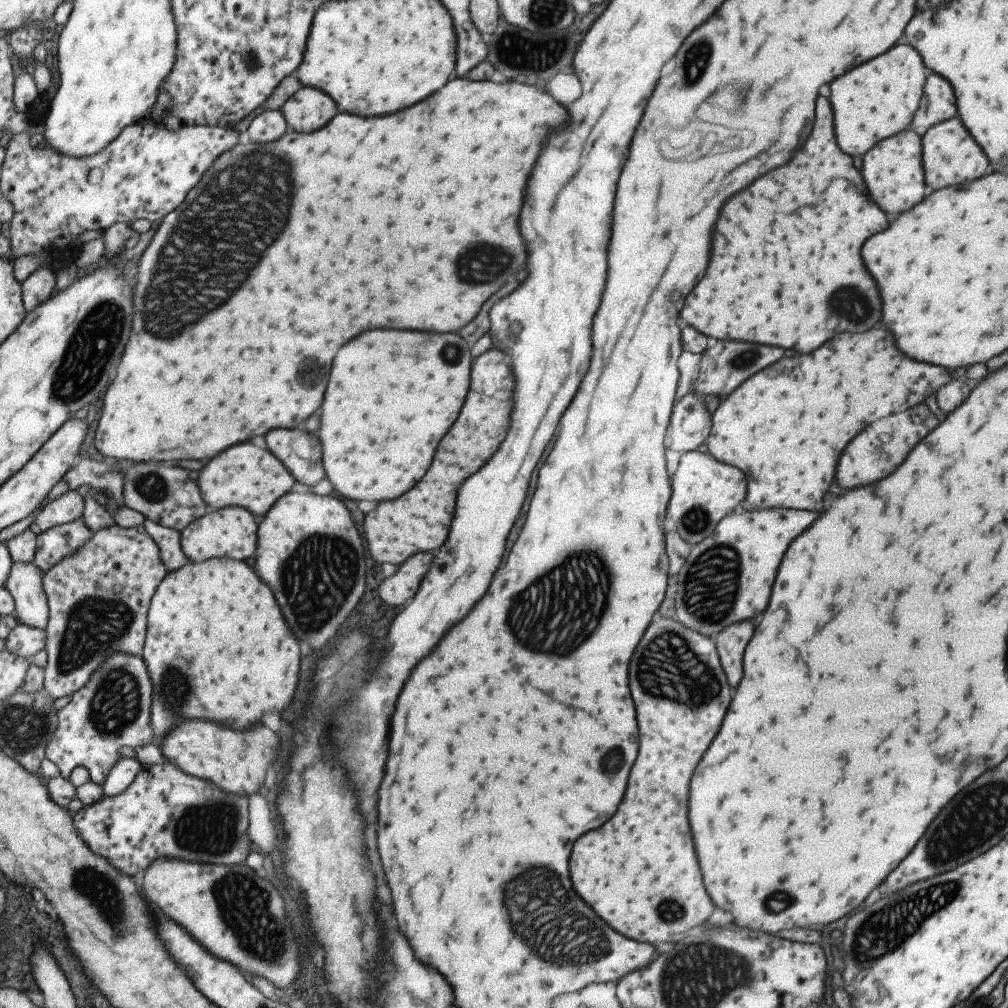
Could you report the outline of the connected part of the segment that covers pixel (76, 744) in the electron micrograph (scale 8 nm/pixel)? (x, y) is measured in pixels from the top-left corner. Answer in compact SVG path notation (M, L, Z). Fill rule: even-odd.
M110 654L92 673L89 681L72 694L69 703L58 710L57 729L45 748L44 756L59 769L60 778L67 779L74 768L83 766L89 773L89 781L101 787L112 765L121 758L119 748L127 746L134 749L150 744L149 706L150 681L140 656Z

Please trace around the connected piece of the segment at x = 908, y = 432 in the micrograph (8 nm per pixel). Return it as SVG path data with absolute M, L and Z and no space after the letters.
M917 404L905 412L897 412L897 414L891 414L887 418L881 418L881 420L869 424L841 452L837 468L835 468L837 484L843 490L849 490L849 488L879 480L881 476L887 476L905 458L909 448L917 440L921 440L921 436L925 436L935 424L937 424L937 418L935 418L935 414L931 414L927 410L925 404Z

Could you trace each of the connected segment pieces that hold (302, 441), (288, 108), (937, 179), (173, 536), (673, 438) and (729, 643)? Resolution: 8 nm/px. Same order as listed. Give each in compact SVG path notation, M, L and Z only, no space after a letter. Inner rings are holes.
M301 426L269 432L265 436L265 446L273 456L277 456L293 480L305 486L323 480L325 470L321 466L317 438L307 434Z
M300 87L280 107L289 130L321 128L337 110L333 100L311 87Z
M952 117L931 126L920 138L922 172L924 184L929 190L937 190L939 186L961 186L971 182L987 172L987 158L981 148L973 142L969 132L961 124L959 118Z
M145 519L142 523L145 533L157 546L161 565L167 572L174 572L188 564L180 548L180 534L171 528L161 527L151 520Z
M695 392L685 394L671 412L669 428L665 434L665 448L686 453L706 442L711 430L711 413Z
M741 622L741 624L727 626L723 632L719 632L719 635L713 638L715 646L717 646L721 668L727 676L727 682L731 688L735 688L739 684L743 648L751 640L751 636L753 636L751 622Z

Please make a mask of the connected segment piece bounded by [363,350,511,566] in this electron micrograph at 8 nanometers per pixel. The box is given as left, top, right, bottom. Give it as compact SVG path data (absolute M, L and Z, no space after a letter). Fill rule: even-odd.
M489 350L471 362L465 402L457 420L437 444L425 476L421 476L421 480L403 496L391 502L379 502L371 512L364 514L363 538L375 562L399 566L407 556L417 552L433 552L443 544L459 484L477 472L477 468L481 468L481 464L497 450L497 444L505 436L511 396L509 390L509 366L505 364L501 352Z

